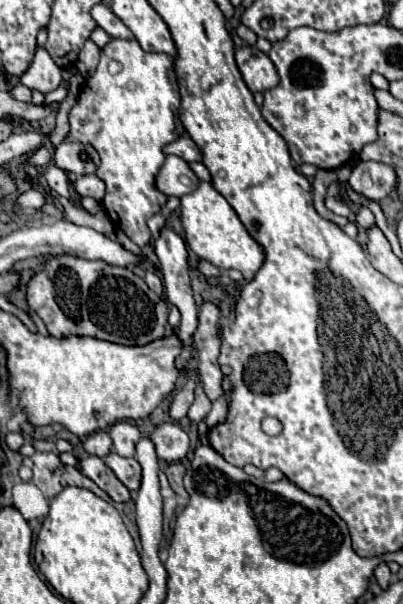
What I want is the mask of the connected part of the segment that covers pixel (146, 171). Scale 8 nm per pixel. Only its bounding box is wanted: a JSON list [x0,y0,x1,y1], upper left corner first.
[70,39,180,247]

